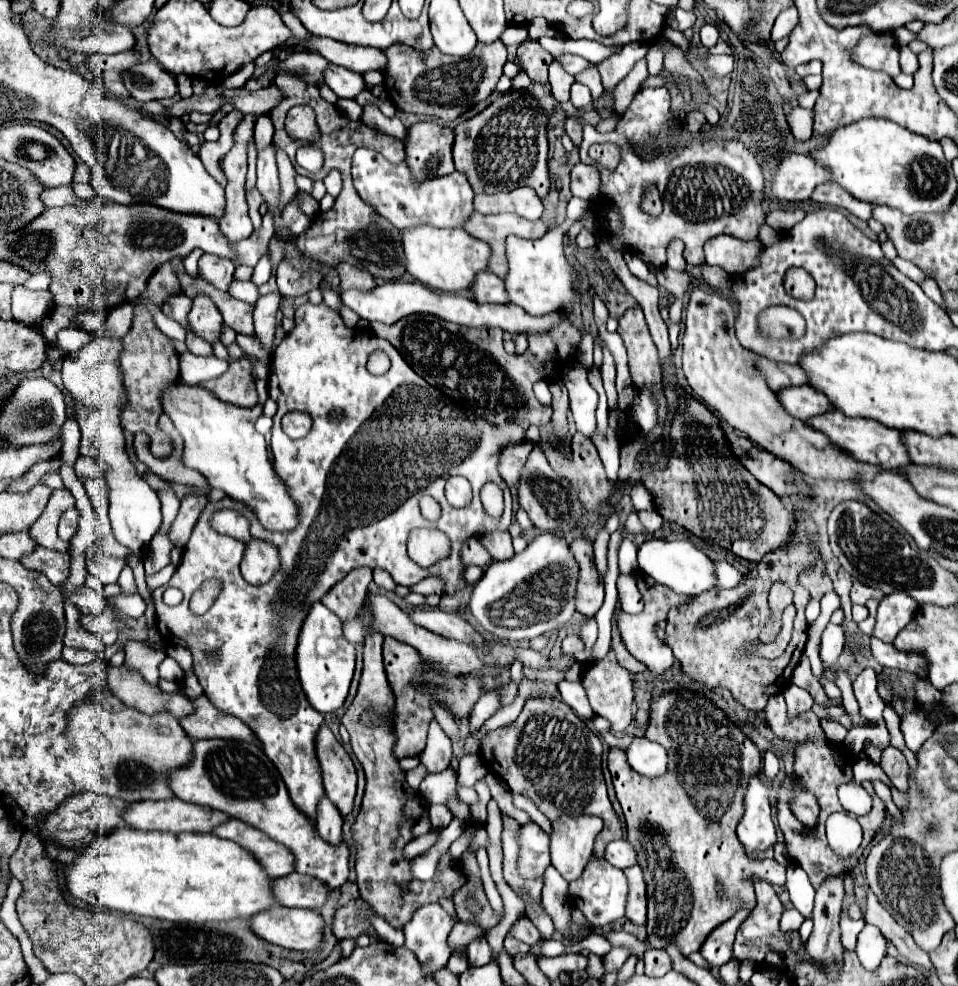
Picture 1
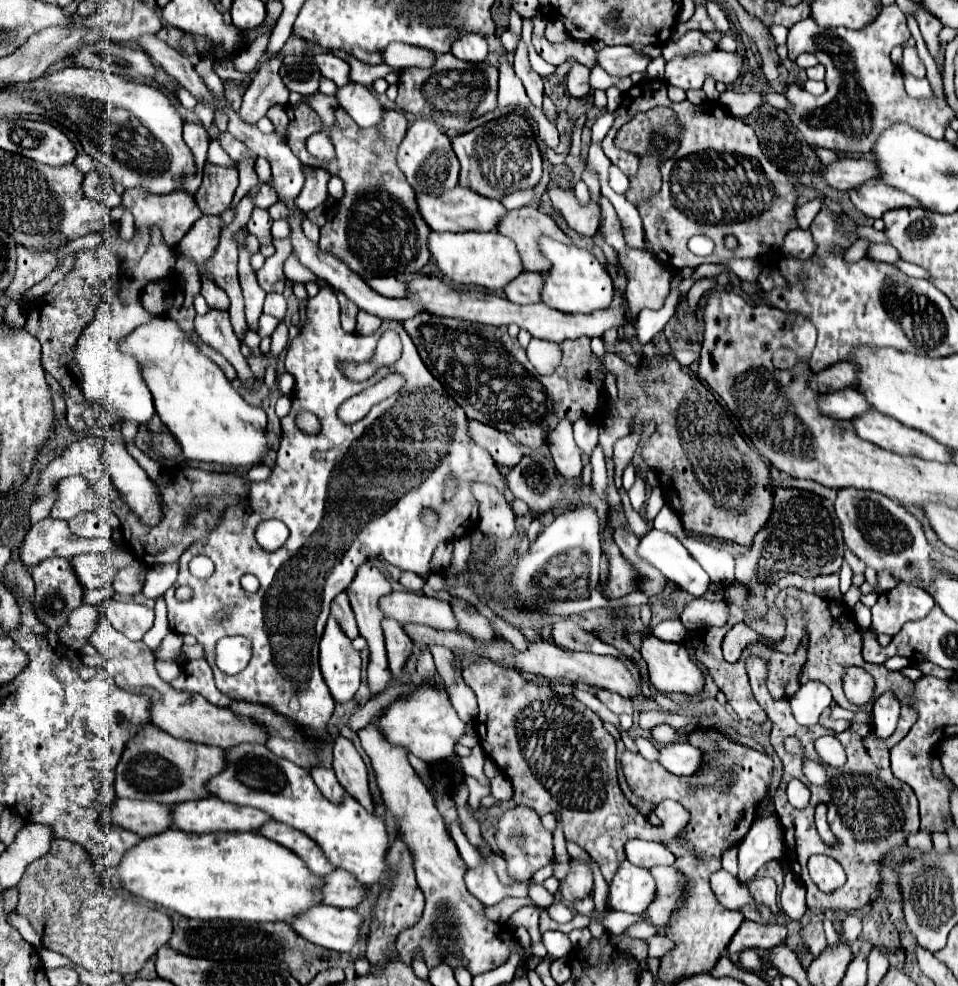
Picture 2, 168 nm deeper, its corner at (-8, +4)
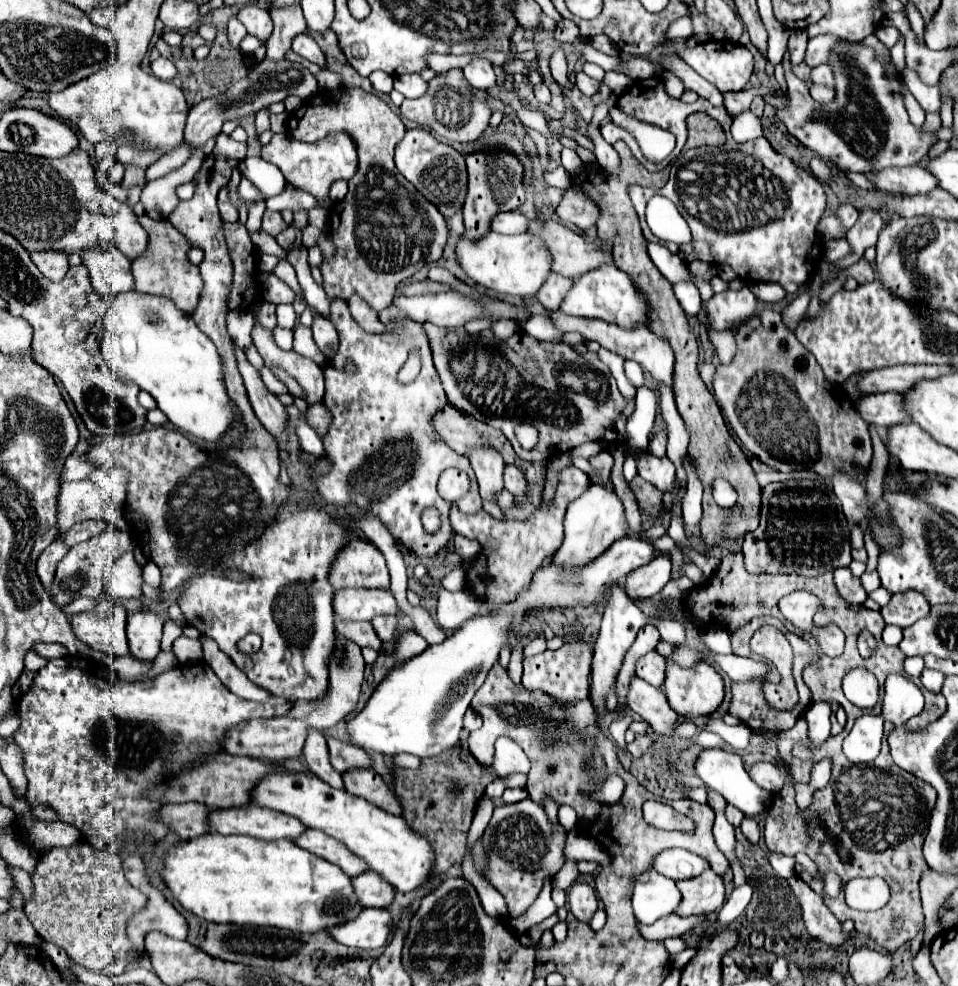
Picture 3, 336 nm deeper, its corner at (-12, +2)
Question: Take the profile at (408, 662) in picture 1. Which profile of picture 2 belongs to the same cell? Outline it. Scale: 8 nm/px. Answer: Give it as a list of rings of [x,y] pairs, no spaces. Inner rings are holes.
[[[392,618],[384,620],[384,638],[386,638],[386,652],[388,652],[390,672],[394,676],[400,676],[406,660],[412,654],[412,640],[406,636],[402,626]]]

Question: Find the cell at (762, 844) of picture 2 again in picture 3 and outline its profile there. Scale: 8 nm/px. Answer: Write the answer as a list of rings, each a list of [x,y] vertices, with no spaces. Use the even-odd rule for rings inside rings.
[[[746,882],[746,884],[740,886],[740,888],[734,888],[734,892],[728,896],[728,900],[724,902],[724,906],[722,906],[720,914],[718,914],[718,922],[720,922],[722,926],[730,926],[730,924],[744,912],[744,908],[746,908],[748,902],[750,902],[750,896],[752,896],[752,886],[750,886],[750,882]]]

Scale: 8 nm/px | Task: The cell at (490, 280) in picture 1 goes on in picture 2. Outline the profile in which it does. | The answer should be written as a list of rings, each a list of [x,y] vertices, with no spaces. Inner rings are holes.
[[[524,272],[518,278],[514,278],[504,294],[514,304],[530,304],[540,302],[540,272]]]

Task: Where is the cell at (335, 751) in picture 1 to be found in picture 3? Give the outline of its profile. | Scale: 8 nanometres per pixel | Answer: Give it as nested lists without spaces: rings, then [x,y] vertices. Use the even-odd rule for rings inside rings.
[[[350,770],[342,778],[350,794],[366,798],[370,804],[390,814],[402,814],[402,804],[398,796],[388,788],[388,784],[374,770]]]

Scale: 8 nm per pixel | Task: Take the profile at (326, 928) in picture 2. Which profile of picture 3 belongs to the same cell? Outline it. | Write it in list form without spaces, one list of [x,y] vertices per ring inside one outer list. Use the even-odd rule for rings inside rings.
[[[364,908],[348,926],[336,926],[330,934],[344,946],[382,948],[392,930],[392,916],[384,908]]]

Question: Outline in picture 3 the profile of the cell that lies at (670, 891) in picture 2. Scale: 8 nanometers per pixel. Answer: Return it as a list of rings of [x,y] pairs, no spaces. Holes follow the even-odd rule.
[[[706,870],[692,880],[678,880],[676,884],[682,892],[680,910],[676,910],[678,916],[708,914],[718,910],[726,900],[724,880],[714,870]]]

